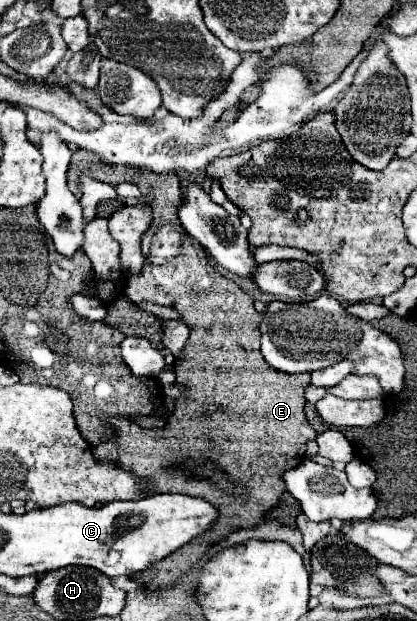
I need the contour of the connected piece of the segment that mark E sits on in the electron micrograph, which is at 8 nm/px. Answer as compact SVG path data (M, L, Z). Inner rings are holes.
M76 150L70 162L68 186L78 198L80 190L76 180L80 172L108 182L110 186L132 182L144 194L150 190L154 220L150 230L142 236L142 254L146 260L140 274L128 278L124 294L134 304L154 302L170 306L180 314L180 320L190 326L190 338L182 358L174 362L176 382L186 384L190 394L188 400L176 400L176 408L168 418L166 428L149 430L134 422L114 418L112 428L116 430L116 440L92 448L96 460L114 462L136 478L146 480L146 494L190 494L194 498L206 498L206 502L218 510L218 522L214 522L202 538L192 538L186 546L180 546L180 550L162 558L162 562L152 562L142 574L132 576L148 592L156 592L174 586L178 578L202 562L204 554L214 544L234 532L230 526L232 516L240 516L240 528L254 528L264 520L268 510L280 502L280 496L286 492L282 472L300 464L306 456L304 444L316 438L316 432L304 414L304 390L310 384L310 374L286 374L274 370L262 358L258 334L262 314L254 310L254 298L250 294L212 268L206 250L202 250L178 222L182 190L174 172L154 174L128 166L104 166L90 152ZM186 462L194 462L194 466L212 462L214 472L222 470L222 474L228 474L234 488L246 488L246 494L230 494L210 478L182 472L182 466L190 466Z

